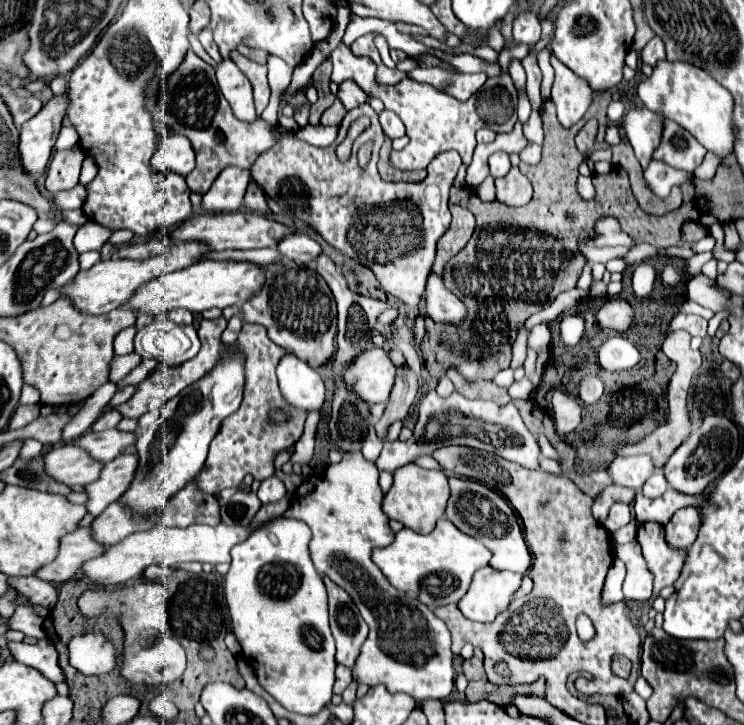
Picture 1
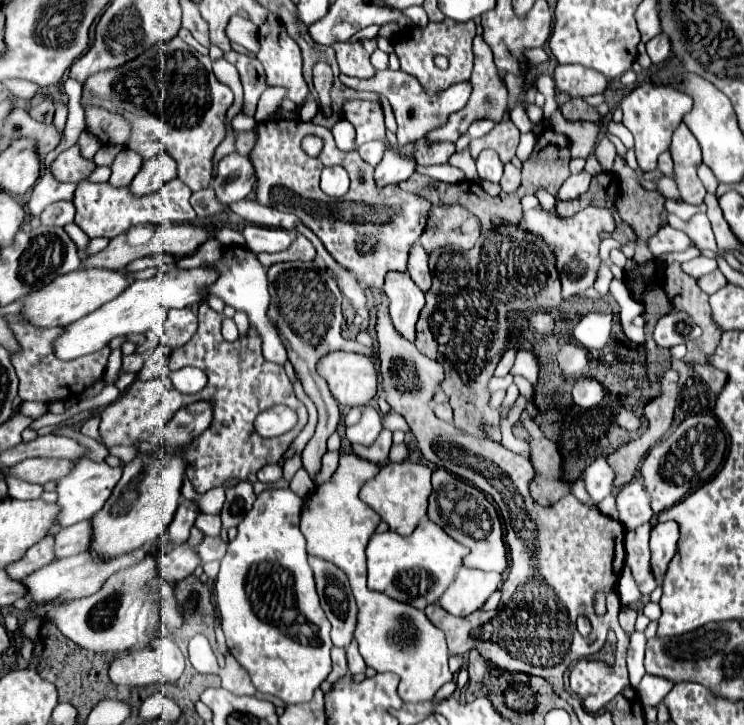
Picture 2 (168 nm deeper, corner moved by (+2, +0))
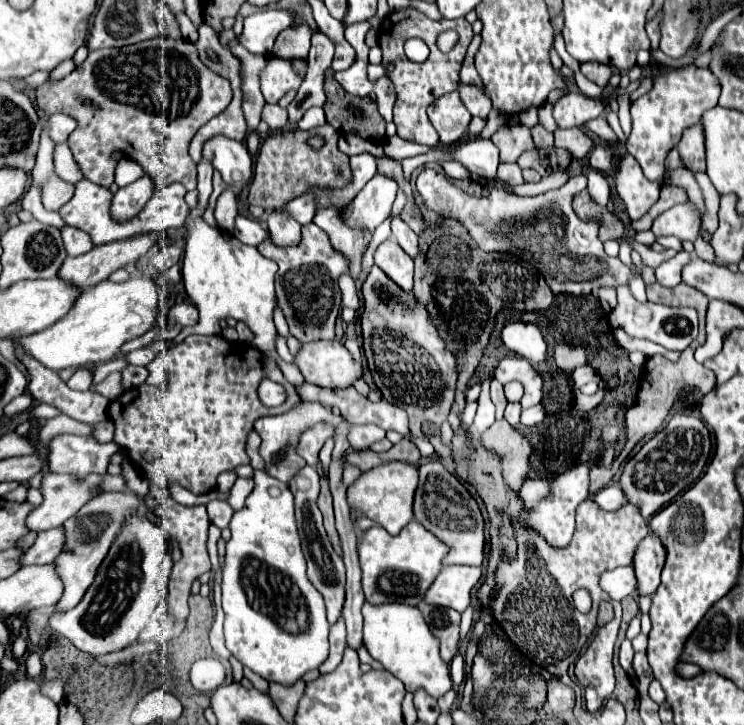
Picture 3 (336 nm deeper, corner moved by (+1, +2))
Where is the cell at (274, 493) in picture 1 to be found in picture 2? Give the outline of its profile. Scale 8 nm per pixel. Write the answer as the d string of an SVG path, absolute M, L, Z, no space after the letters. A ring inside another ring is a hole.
M280 463L266 465L266 467L262 467L262 469L256 473L256 477L258 477L258 481L262 481L262 483L276 483L276 481L280 481L280 477L282 477L282 465L280 465Z

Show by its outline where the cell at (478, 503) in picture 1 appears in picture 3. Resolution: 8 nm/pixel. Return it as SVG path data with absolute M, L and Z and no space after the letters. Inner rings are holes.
M429 461L419 467L419 487L413 503L415 519L423 523L435 537L451 547L443 565L483 565L485 559L485 519L477 501L467 487L451 475L439 461Z

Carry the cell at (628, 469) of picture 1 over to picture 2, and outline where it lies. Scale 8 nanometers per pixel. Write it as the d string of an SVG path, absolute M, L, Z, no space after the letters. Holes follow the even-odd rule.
M598 457L596 461L592 461L580 477L586 485L586 491L590 495L590 499L594 503L600 503L604 497L608 497L612 493L612 481L614 481L614 471L612 467L608 467L604 457Z

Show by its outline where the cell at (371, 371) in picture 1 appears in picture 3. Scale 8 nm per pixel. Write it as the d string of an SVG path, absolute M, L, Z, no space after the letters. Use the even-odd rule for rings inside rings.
M339 341L307 343L295 361L305 381L317 387L347 389L363 377L363 365L355 361L349 349Z

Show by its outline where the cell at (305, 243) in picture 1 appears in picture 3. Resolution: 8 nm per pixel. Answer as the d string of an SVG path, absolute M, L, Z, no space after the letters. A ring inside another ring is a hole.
M237 217L235 219L235 233L233 233L241 243L245 243L245 245L253 245L253 247L257 247L257 245L261 245L263 241L267 241L267 231L259 225L259 221L251 221L251 219L247 219L247 217Z

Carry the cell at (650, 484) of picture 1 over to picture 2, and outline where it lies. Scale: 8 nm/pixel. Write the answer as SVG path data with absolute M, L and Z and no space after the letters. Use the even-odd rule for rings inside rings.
M640 479L630 481L618 491L616 507L618 507L618 519L626 525L626 529L634 529L642 523L648 523L652 517L650 495L642 487Z

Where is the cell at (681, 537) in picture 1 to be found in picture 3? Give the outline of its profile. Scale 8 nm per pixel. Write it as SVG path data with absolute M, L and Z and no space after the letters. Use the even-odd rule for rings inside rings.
M649 533L637 547L633 567L639 579L639 595L653 595L661 583L661 569L665 563L665 547L657 533Z

